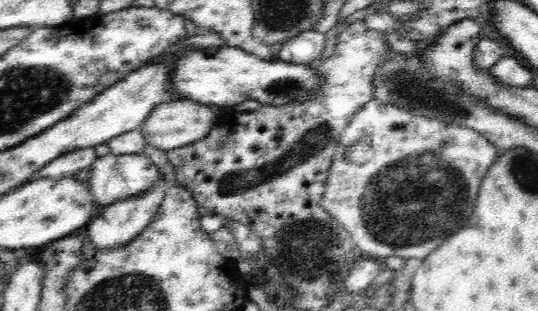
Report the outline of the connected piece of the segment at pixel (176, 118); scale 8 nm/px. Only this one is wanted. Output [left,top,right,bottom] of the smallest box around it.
[140,99,221,152]

